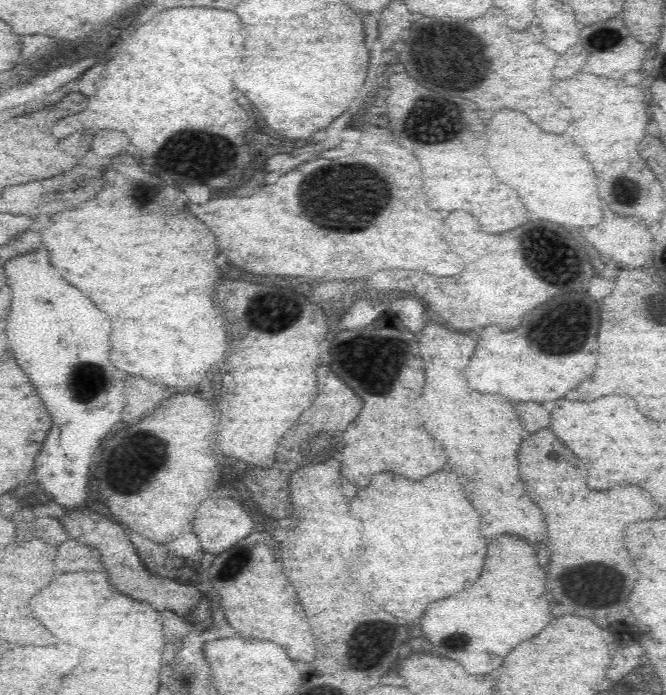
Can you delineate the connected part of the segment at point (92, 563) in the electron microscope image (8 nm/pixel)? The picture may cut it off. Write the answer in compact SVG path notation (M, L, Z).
M68 539L56 554L56 568L60 572L74 572L74 570L104 571L99 552L91 546L84 546L77 540Z

